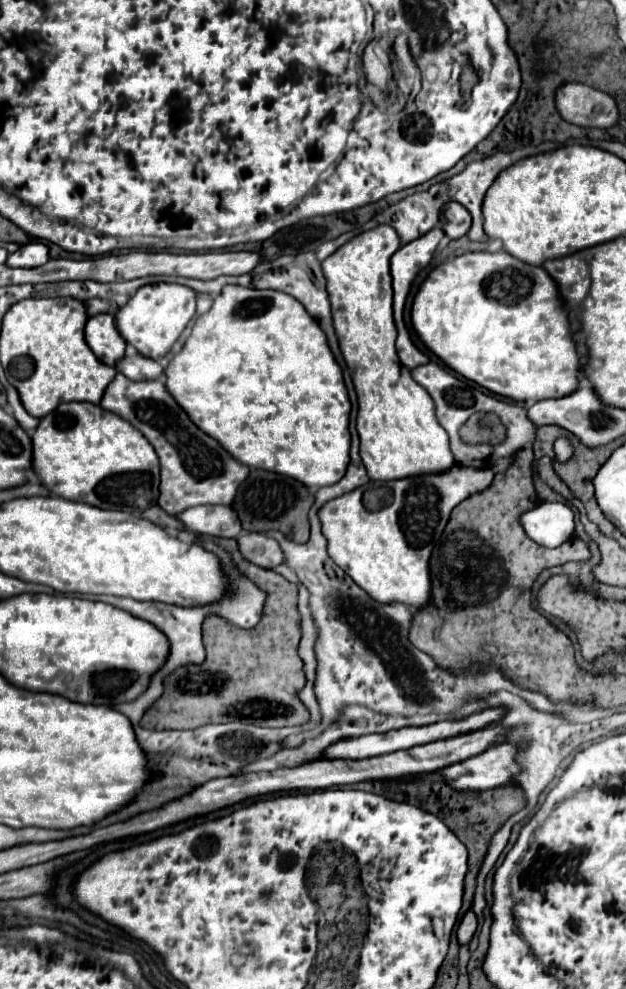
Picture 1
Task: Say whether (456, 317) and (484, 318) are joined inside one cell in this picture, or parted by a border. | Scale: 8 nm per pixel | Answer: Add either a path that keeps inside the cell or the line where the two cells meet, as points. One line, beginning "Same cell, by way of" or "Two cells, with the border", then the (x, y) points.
Same cell, by way of (470, 321)

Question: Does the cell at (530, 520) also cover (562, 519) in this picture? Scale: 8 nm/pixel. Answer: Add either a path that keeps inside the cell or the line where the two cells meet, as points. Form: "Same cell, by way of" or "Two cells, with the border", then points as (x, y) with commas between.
Same cell, by way of (546, 514)

